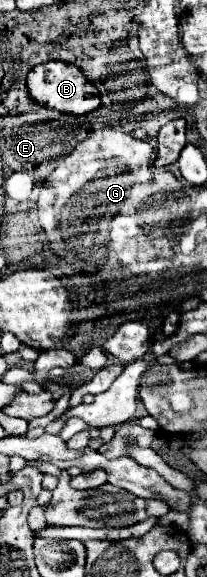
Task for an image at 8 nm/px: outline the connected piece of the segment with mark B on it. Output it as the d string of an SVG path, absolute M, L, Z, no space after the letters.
M47 61L43 65L33 67L31 73L27 75L27 87L29 87L29 95L39 105L51 107L61 113L85 115L85 113L95 111L101 105L101 95L97 87L85 77L85 73L77 65L65 63L65 61Z

